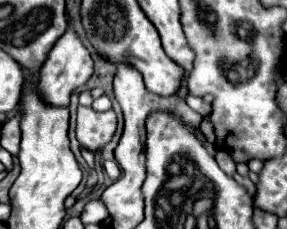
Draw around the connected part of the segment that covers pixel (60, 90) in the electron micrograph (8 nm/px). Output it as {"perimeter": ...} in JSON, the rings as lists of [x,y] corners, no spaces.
{"perimeter":[[[68,23],[66,33],[54,43],[52,51],[48,53],[48,57],[42,65],[42,71],[40,71],[40,95],[42,95],[42,99],[52,103],[52,105],[68,107],[72,91],[76,87],[82,87],[92,77],[92,71],[94,71],[92,57],[90,57],[88,49],[82,45],[82,41],[80,41],[78,33],[74,31],[74,27]]]}

